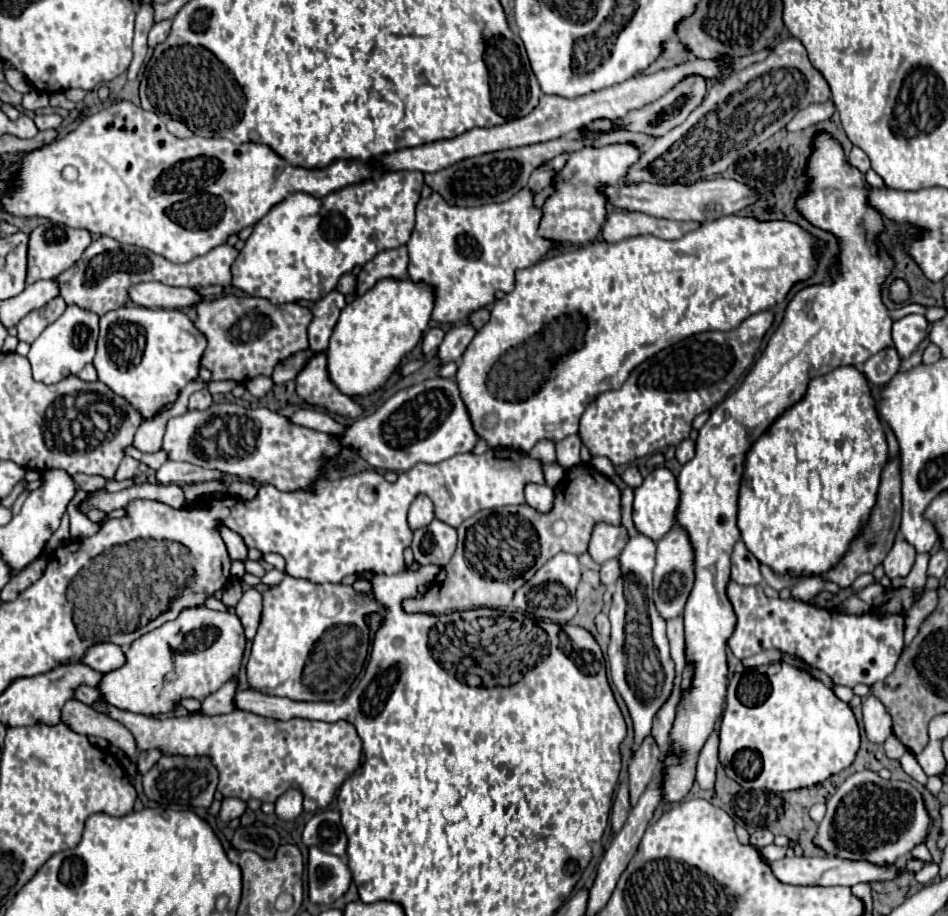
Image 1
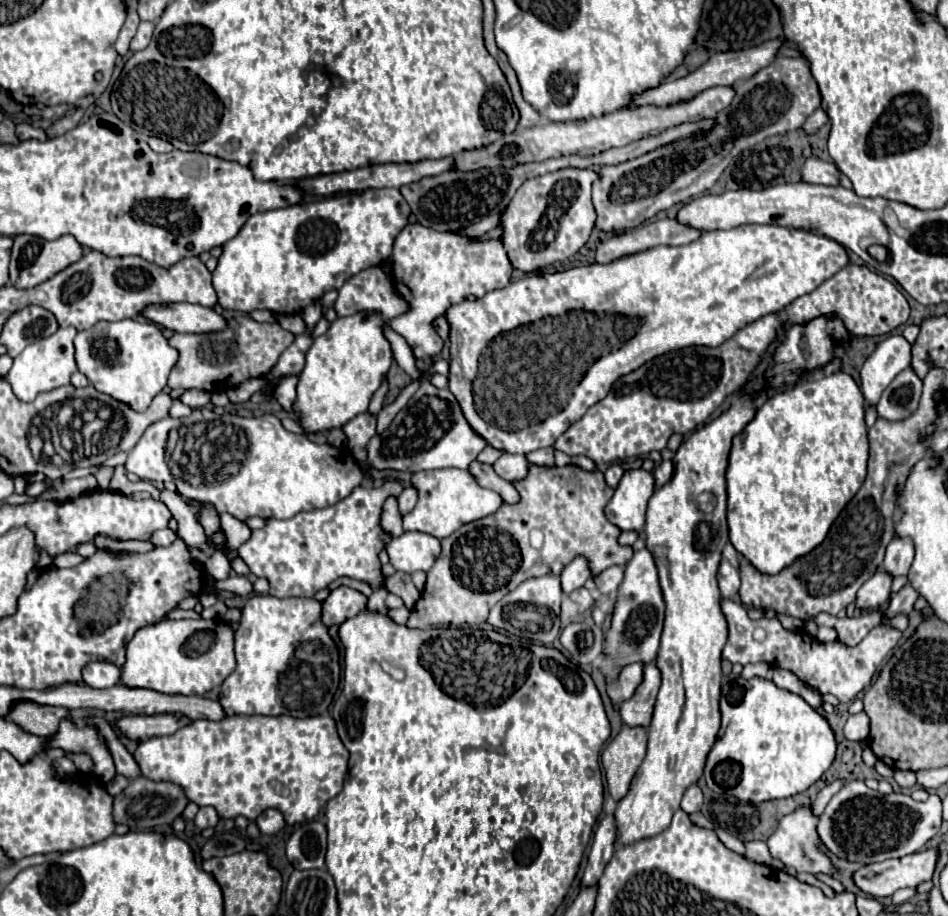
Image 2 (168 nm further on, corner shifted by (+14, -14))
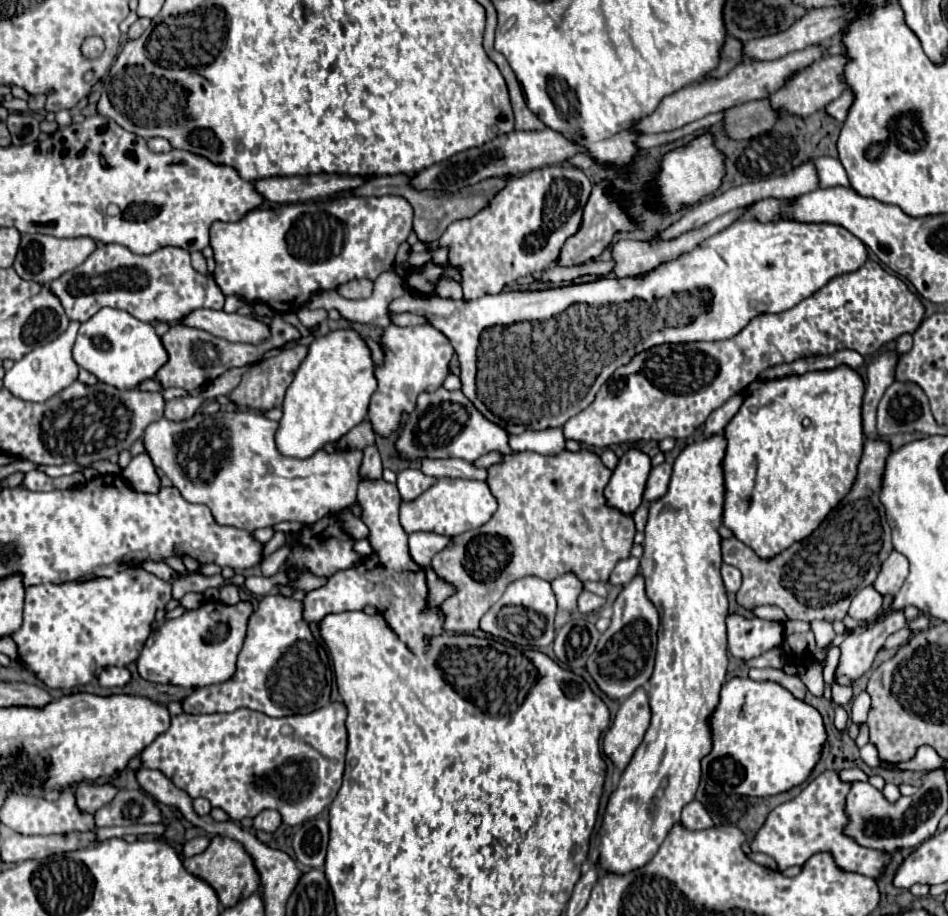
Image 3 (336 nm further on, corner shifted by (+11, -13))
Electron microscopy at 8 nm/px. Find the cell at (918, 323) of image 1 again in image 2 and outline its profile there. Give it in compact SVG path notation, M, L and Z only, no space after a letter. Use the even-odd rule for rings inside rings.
M890 335L876 347L876 351L864 361L860 371L860 387L866 407L874 407L878 403L882 391L900 371L908 367L910 359L910 343L902 335Z

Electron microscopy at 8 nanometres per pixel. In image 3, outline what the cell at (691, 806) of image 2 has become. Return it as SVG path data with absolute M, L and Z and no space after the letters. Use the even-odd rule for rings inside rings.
M691 800L683 812L681 812L681 824L689 830L703 830L703 828L711 828L715 826L711 816L707 814L707 810L703 808L703 804L699 800Z

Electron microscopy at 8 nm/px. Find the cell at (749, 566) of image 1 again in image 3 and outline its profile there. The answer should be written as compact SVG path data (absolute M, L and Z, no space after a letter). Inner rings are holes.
M723 564L721 566L721 576L723 576L727 592L737 592L741 588L741 572L735 566Z

